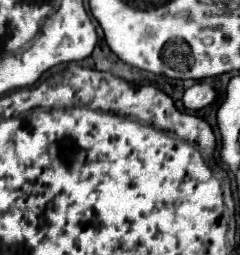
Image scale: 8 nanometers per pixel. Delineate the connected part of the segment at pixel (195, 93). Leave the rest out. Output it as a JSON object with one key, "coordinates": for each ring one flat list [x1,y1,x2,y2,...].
{"coordinates":[[196,84,184,92,184,106,190,110,200,110,216,100,216,90,208,84]]}

